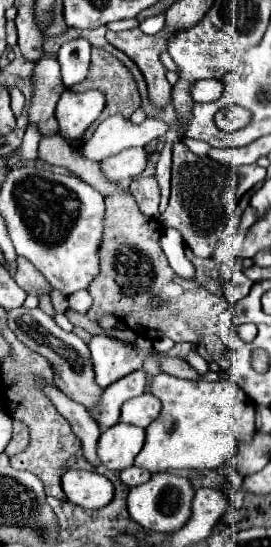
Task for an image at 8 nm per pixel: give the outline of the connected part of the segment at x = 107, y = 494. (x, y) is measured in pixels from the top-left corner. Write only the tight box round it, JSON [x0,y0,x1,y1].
[63,471,113,509]

